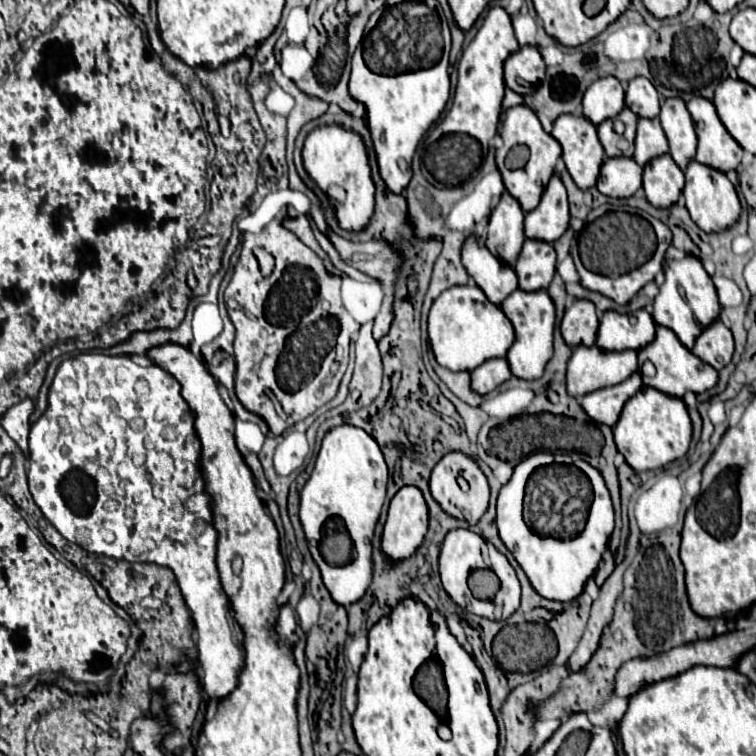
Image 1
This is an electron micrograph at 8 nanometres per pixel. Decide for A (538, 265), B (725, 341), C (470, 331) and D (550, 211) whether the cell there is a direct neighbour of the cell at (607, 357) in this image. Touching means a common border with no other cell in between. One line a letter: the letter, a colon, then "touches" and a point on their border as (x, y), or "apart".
A: apart
B: apart
C: apart
D: apart

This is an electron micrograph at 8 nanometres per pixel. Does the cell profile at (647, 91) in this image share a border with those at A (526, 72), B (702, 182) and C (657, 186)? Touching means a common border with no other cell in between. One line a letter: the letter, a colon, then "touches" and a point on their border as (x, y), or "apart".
A: apart
B: apart
C: apart

